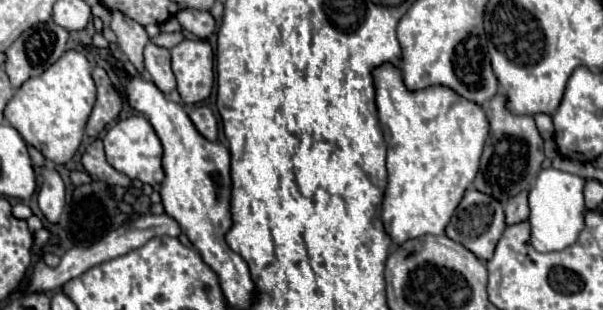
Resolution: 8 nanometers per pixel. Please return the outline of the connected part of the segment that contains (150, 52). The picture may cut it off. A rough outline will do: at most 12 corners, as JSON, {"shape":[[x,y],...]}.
{"shape":[[145,47],[145,69],[165,95],[175,89],[167,49]]}

